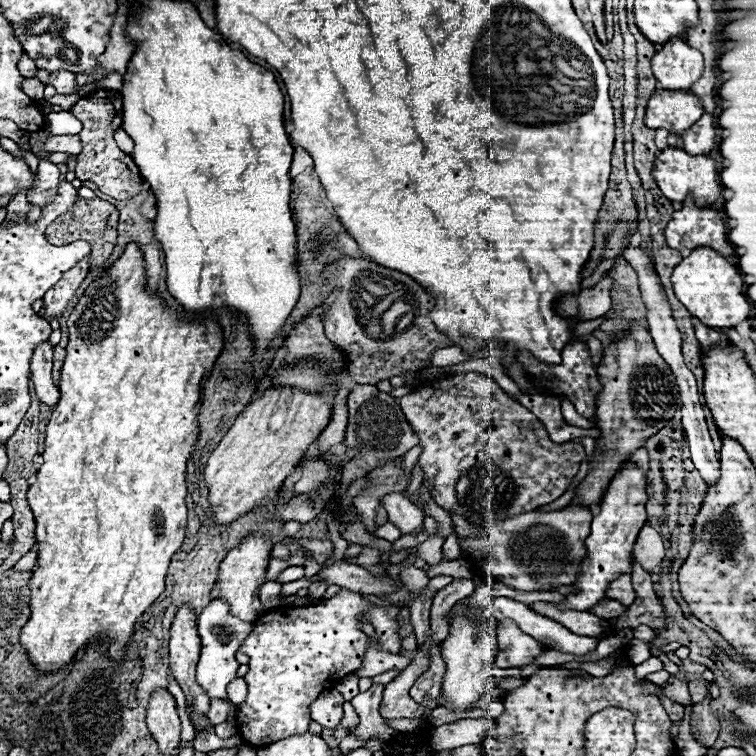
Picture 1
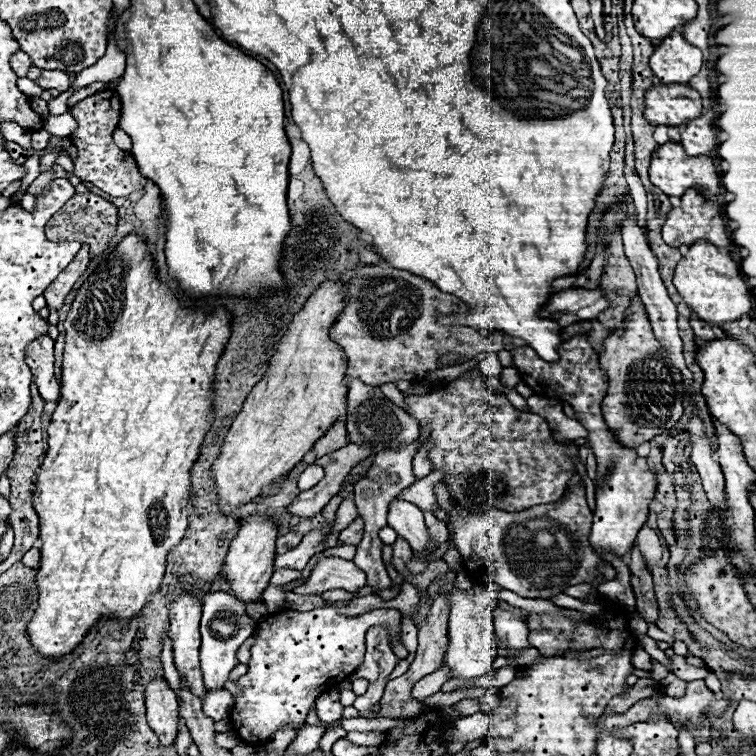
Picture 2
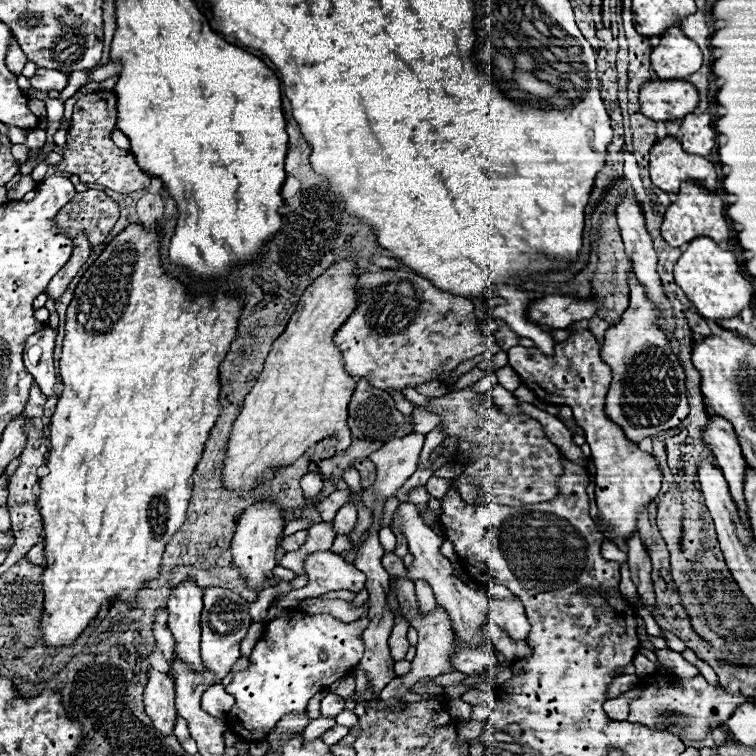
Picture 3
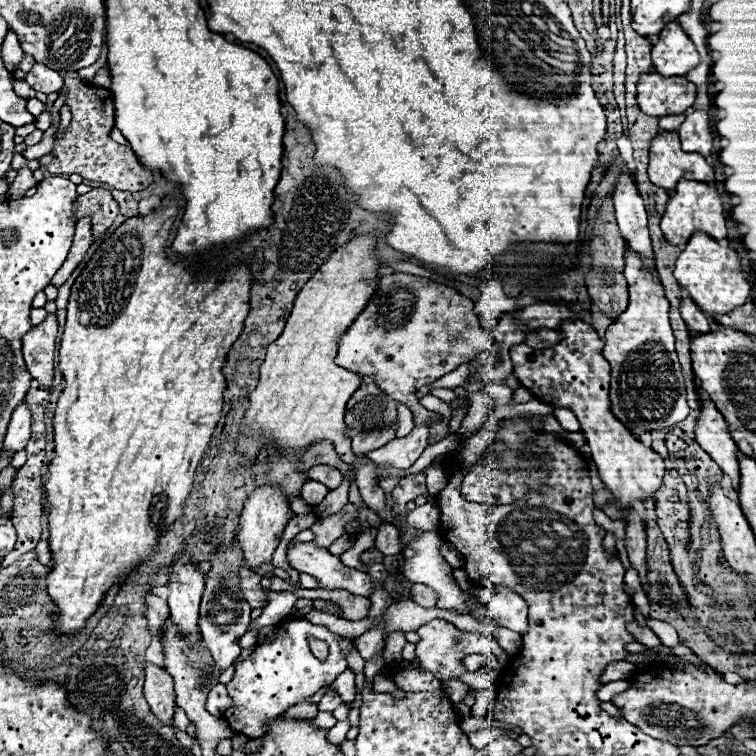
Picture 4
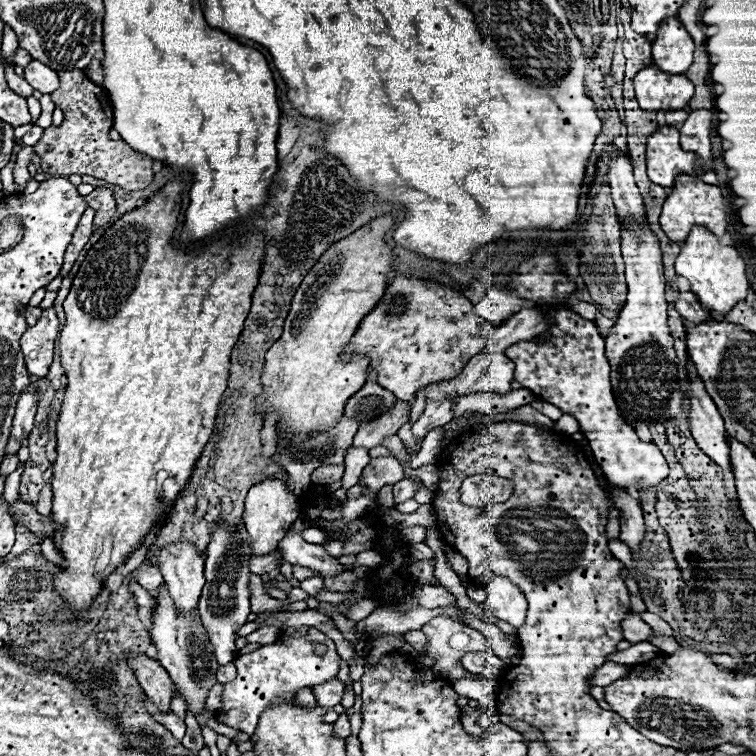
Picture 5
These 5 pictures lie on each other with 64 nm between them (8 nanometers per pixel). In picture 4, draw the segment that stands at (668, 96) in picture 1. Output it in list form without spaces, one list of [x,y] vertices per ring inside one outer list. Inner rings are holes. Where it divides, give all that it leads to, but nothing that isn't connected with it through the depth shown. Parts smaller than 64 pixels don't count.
[[[658,72],[642,74],[638,84],[638,106],[650,116],[686,112],[696,98],[696,86],[686,78],[662,78]]]

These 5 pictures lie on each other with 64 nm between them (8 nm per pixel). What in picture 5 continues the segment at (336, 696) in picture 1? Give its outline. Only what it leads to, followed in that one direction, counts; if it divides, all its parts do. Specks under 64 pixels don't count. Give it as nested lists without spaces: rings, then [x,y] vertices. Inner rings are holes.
[[[332,678],[328,682],[322,682],[322,684],[314,686],[312,692],[314,692],[314,696],[316,696],[316,700],[318,700],[320,706],[332,708],[332,706],[340,704],[342,694],[344,694],[344,684],[338,678]]]

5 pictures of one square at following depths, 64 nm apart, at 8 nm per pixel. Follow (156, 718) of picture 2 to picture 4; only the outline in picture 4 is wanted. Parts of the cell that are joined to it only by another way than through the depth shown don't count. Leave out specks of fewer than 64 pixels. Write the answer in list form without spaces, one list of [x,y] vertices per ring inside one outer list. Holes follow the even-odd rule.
[[[144,662],[144,696],[150,704],[152,714],[166,726],[172,724],[174,716],[174,686],[170,674],[150,662]]]

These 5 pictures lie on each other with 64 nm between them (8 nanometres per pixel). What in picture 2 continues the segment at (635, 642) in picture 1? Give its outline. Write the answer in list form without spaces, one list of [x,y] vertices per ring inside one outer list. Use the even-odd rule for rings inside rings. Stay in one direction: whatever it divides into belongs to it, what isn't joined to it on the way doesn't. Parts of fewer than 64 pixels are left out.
[[[637,645],[632,654],[634,668],[650,671],[650,659],[651,656],[640,645]]]

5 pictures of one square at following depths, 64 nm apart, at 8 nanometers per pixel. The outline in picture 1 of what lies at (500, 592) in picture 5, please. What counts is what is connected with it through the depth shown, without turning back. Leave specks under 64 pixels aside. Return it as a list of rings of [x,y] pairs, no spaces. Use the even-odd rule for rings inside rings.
[[[504,620],[498,624],[498,656],[496,666],[498,668],[514,668],[532,664],[532,658],[546,652],[538,642],[524,634],[512,620]]]

